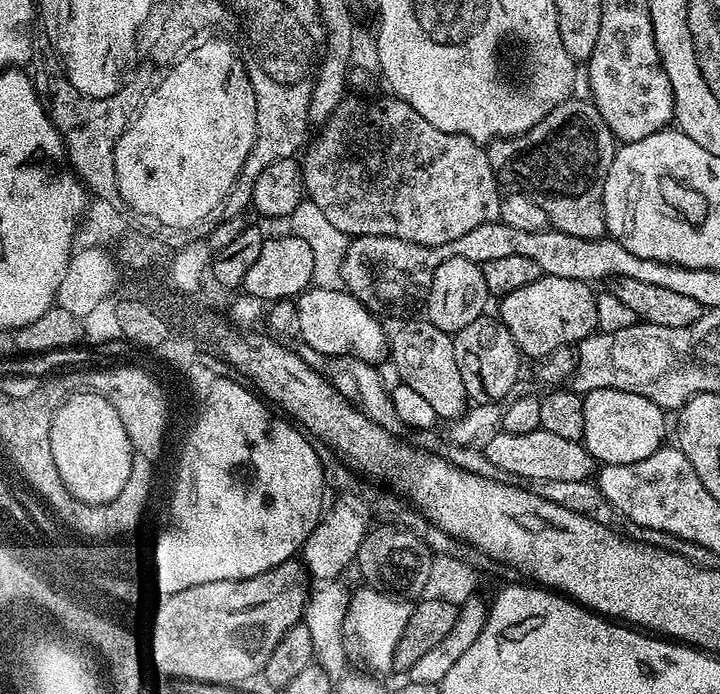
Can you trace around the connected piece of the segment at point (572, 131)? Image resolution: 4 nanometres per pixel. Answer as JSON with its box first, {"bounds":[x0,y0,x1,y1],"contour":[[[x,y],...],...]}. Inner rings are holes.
{"bounds":[512,98,618,240],"contour":[[[569,98],[549,112],[542,121],[542,128],[552,132],[549,140],[537,148],[524,152],[512,168],[520,179],[519,187],[542,210],[546,210],[551,227],[574,238],[599,240],[605,235],[604,183],[616,157],[618,141],[613,136],[600,111],[591,102]]]}

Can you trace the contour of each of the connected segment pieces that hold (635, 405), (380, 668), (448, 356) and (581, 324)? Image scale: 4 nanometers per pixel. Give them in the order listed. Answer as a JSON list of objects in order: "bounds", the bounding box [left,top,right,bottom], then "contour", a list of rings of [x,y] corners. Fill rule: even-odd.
[{"bounds":[582,390,665,465],"contour":[[[590,390],[583,393],[584,439],[582,441],[589,457],[600,460],[601,465],[629,464],[650,458],[665,443],[665,409],[659,408],[642,394],[630,394],[626,390]]]},{"bounds":[344,586,411,676],"contour":[[[360,586],[351,593],[348,601],[348,614],[344,620],[347,643],[359,660],[371,673],[382,676],[393,669],[395,650],[407,626],[411,605],[401,597],[374,586]]]},{"bounds":[392,318,470,422],"contour":[[[427,318],[409,319],[392,336],[392,364],[396,367],[399,383],[410,386],[421,398],[426,400],[427,405],[434,410],[434,414],[444,422],[451,422],[460,417],[469,407],[470,401],[466,394],[466,386],[462,386],[462,374],[458,374],[458,362],[454,362],[454,346],[452,336],[449,333],[438,330]]]},{"bounds":[500,274,597,358],"contour":[[[541,274],[534,282],[506,294],[500,301],[500,323],[510,330],[517,348],[525,357],[539,358],[559,348],[579,345],[597,331],[597,293],[591,283],[574,278],[554,278]]]}]

